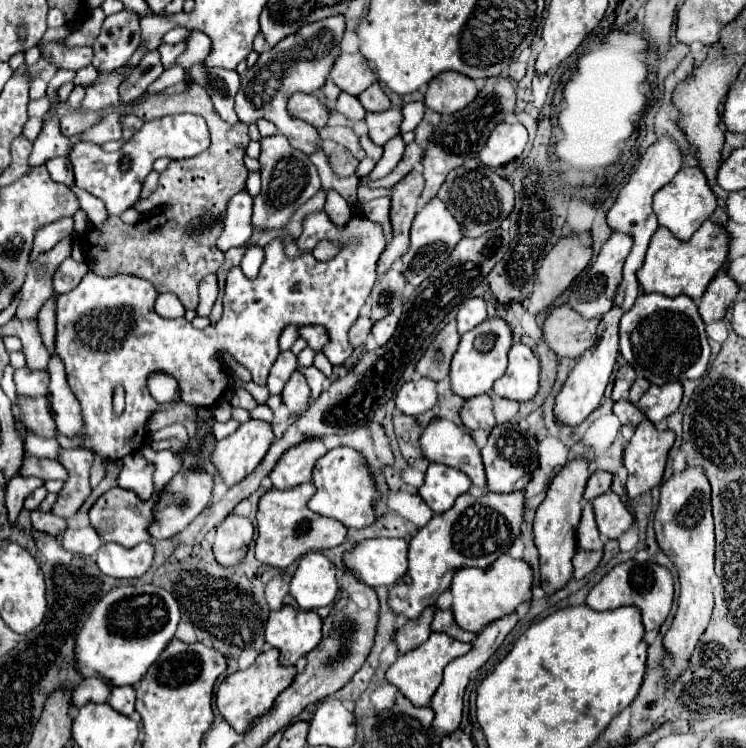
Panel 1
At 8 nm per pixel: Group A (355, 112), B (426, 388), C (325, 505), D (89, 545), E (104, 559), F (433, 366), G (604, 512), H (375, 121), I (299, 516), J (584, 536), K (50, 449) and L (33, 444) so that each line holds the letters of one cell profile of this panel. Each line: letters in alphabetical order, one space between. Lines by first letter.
A
B
C
D
E
F
G
H
I
J
K L

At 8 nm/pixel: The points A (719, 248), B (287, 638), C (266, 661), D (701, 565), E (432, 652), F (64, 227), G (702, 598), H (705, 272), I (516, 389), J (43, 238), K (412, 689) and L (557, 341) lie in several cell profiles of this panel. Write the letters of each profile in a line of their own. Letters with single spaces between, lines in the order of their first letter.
A H
B
C
D G
E K
F J
I
L

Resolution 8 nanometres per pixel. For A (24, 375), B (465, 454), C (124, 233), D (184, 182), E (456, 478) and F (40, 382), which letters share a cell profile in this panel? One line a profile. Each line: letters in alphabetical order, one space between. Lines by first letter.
A F
B
C D
E

